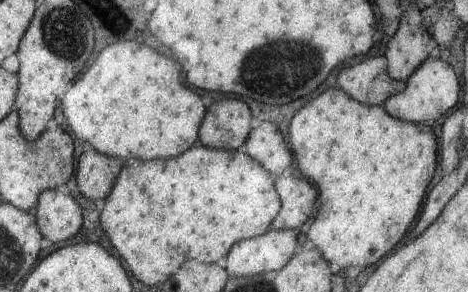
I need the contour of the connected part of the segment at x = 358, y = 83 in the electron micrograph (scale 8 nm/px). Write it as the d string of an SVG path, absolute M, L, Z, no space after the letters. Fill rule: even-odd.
M365 58L336 75L337 88L364 105L382 105L383 101L405 90L403 81L393 80L386 71L386 58Z

